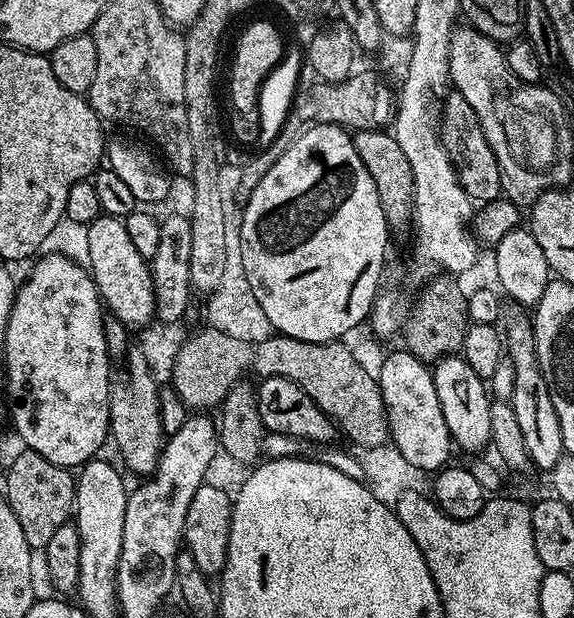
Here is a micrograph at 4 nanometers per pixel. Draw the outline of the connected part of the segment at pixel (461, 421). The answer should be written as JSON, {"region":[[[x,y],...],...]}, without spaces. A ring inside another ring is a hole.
{"region":[[[464,356],[442,357],[431,369],[435,391],[443,407],[443,419],[447,419],[449,434],[453,436],[456,448],[473,453],[490,444],[491,393],[486,382],[465,362]]]}

